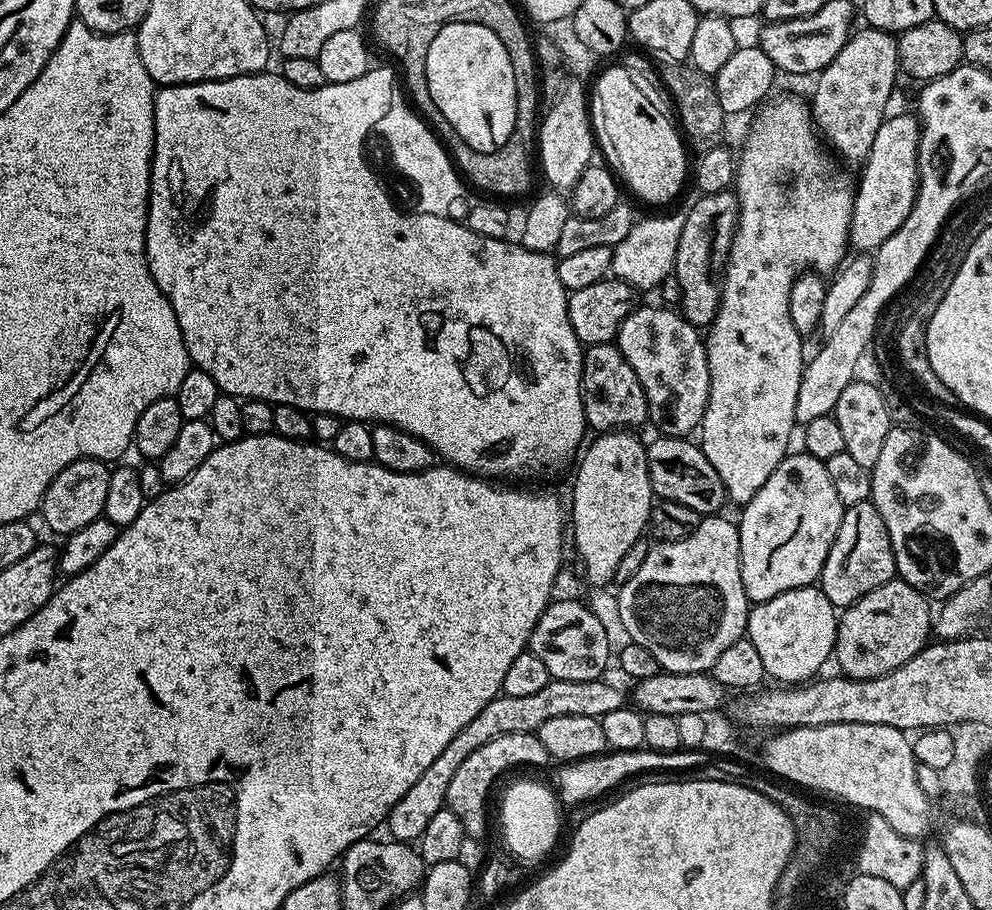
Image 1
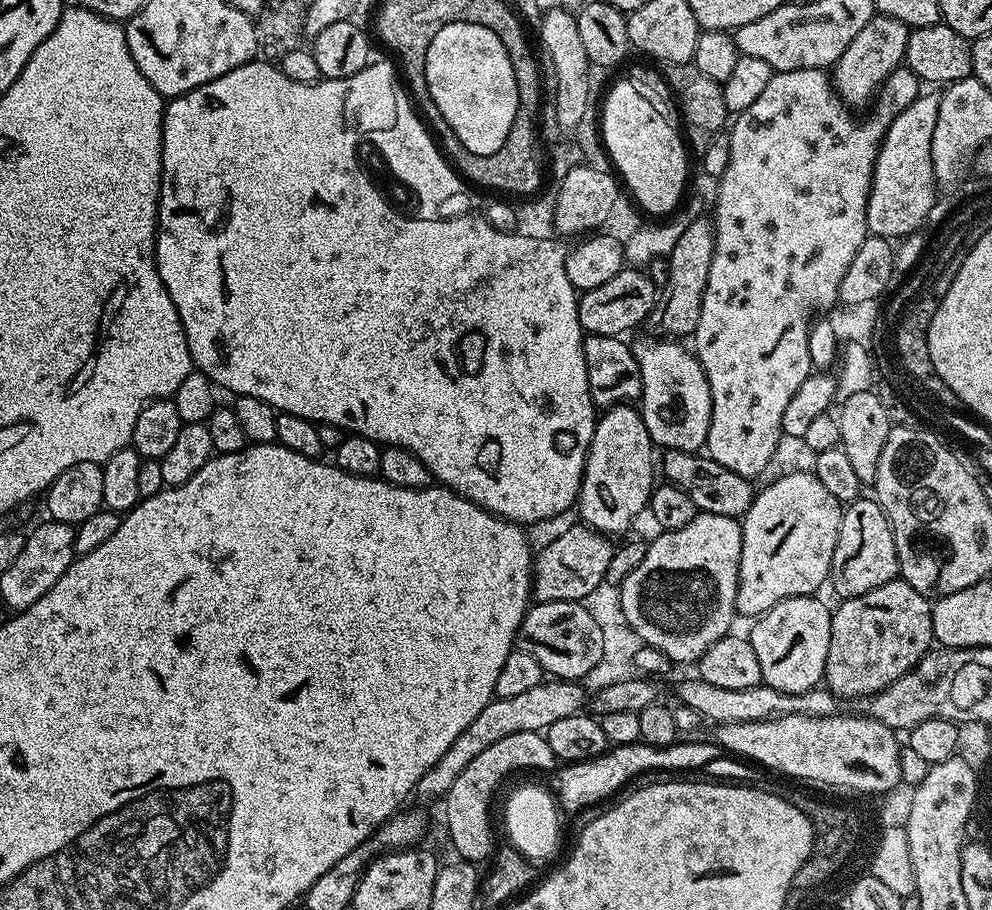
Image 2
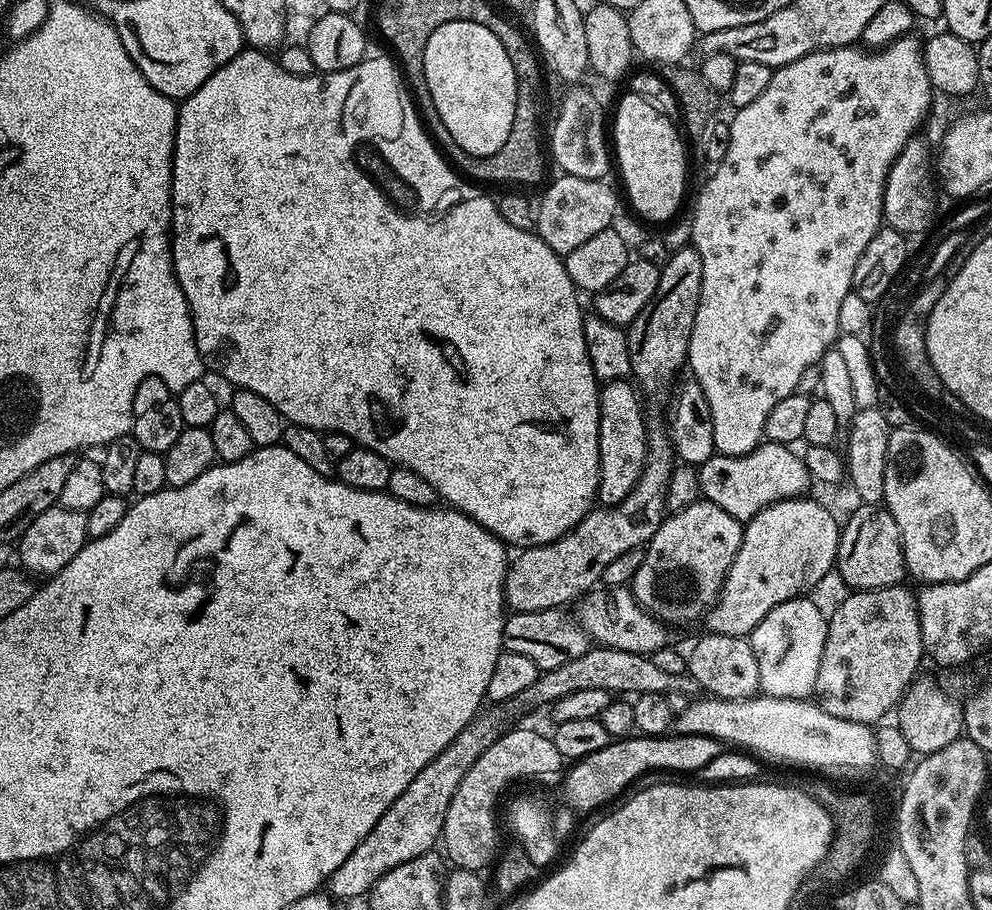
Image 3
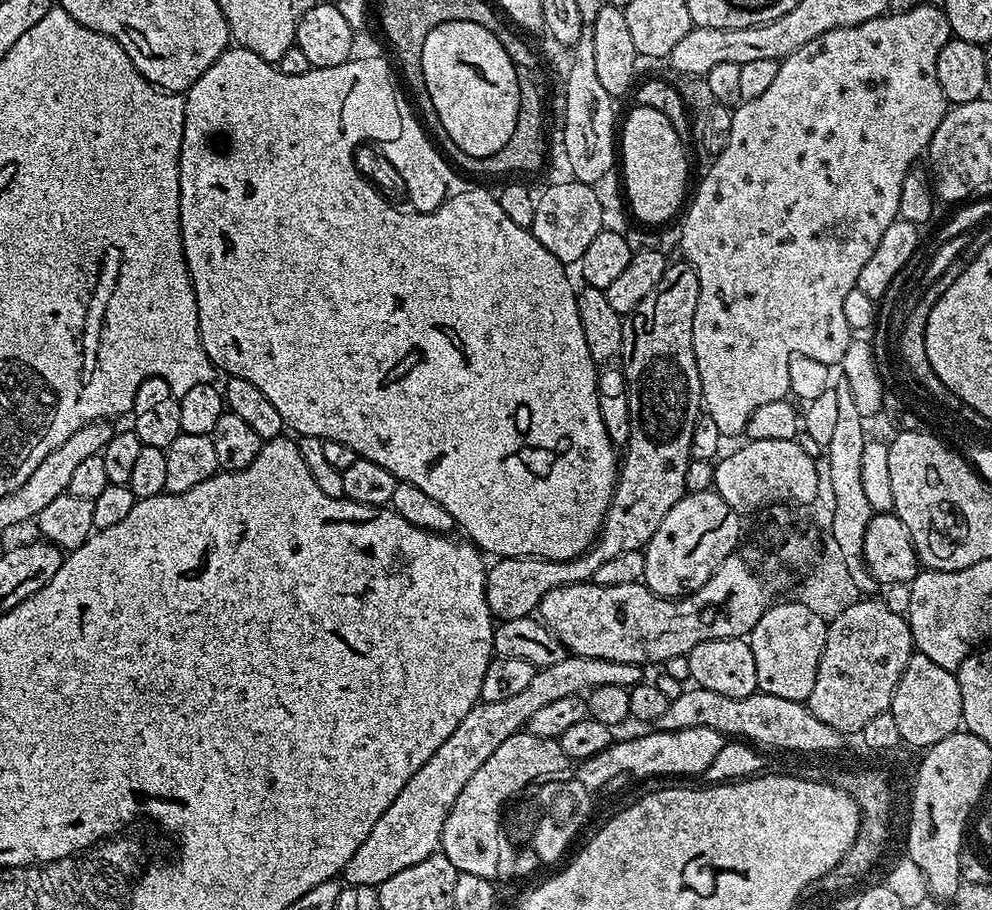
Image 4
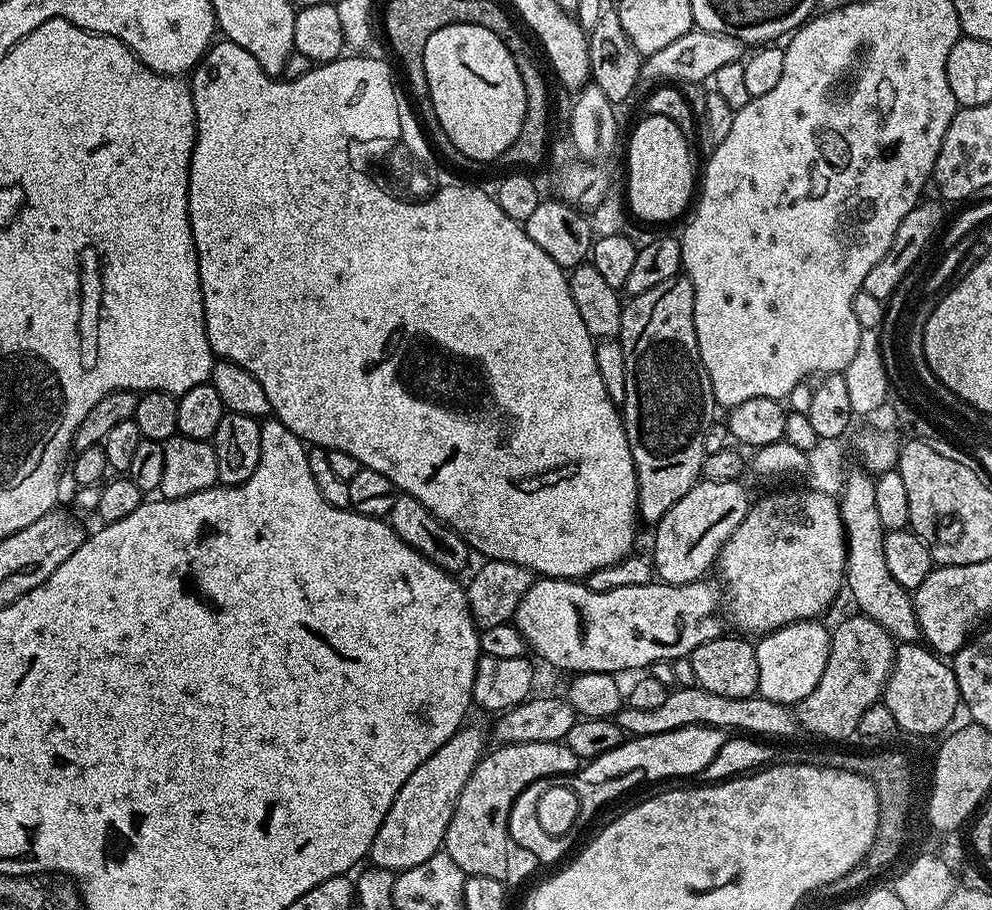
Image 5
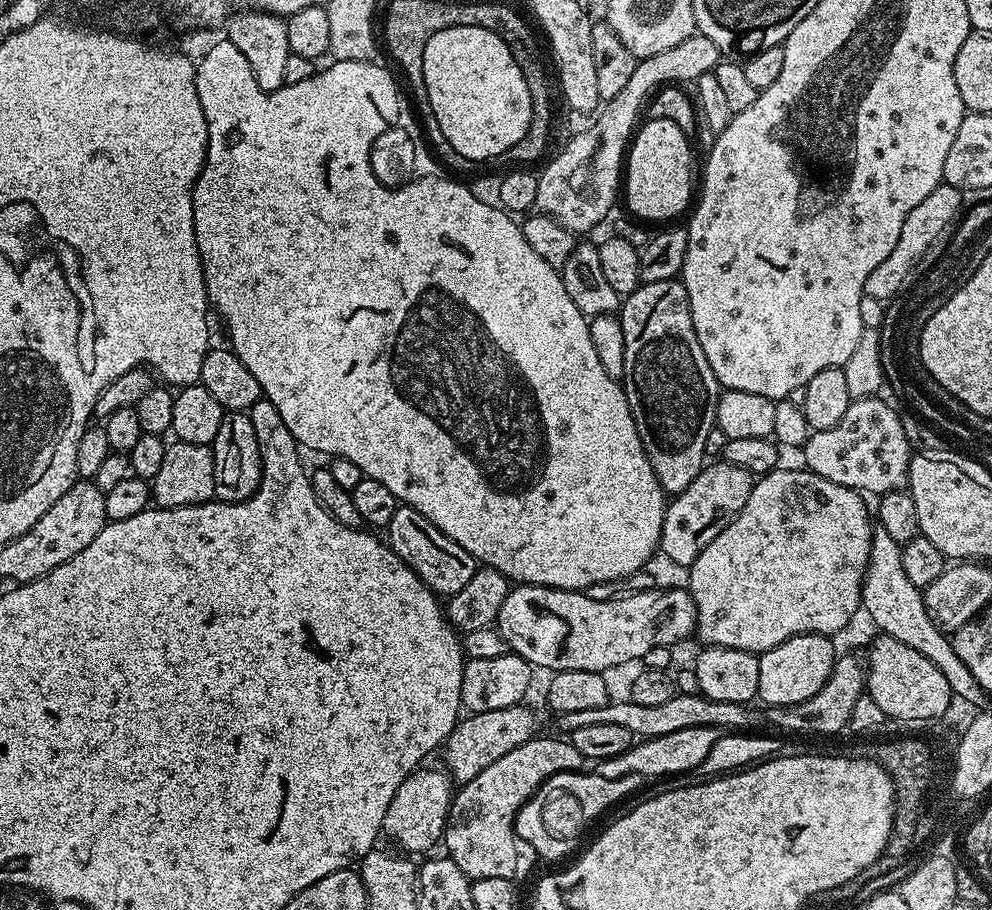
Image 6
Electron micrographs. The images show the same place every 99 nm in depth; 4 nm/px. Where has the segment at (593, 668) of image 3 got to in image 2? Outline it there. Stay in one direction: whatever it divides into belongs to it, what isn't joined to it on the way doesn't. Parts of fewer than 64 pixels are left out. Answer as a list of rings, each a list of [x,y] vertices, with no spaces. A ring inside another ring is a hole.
[[[693,676],[680,681],[676,686],[676,697],[682,704],[694,708],[707,721],[712,720],[714,724],[729,724],[730,722],[762,722],[763,720],[773,720],[779,716],[809,716],[810,718],[822,718],[823,716],[837,715],[838,697],[835,696],[826,686],[817,686],[806,690],[802,694],[786,694],[782,690],[774,690],[770,685],[761,682],[758,686],[750,686],[747,690],[727,690],[720,686],[713,686]]]

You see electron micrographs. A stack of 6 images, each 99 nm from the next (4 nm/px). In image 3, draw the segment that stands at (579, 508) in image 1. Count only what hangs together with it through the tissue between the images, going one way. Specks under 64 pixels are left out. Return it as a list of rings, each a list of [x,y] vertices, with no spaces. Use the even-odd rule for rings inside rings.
[[[631,379],[603,381],[598,391],[600,393],[598,418],[600,481],[596,496],[601,505],[615,506],[627,498],[630,490],[634,490],[644,469],[644,463],[648,461],[648,420],[646,415],[644,416],[643,406],[640,405],[641,397]]]

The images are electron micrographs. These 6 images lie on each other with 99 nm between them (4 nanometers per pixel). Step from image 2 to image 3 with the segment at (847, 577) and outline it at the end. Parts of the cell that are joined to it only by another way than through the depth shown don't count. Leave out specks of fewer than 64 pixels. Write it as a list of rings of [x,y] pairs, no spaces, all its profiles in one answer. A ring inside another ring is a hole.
[[[860,504],[849,514],[848,521],[843,521],[834,572],[849,584],[849,589],[861,592],[905,583],[902,538],[898,522],[894,522],[887,508],[878,504]]]

